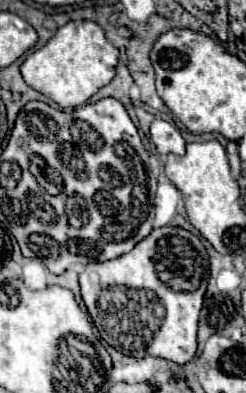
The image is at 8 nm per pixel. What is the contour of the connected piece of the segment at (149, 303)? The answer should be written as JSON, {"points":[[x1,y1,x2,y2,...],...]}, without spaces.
{"points":[[154,228,148,238,138,242,128,254,112,262,94,262,80,274,82,300,100,330,100,336,126,356,160,356,176,364,186,364,197,352,197,332,202,300,208,284,208,252,198,236,184,228]]}

